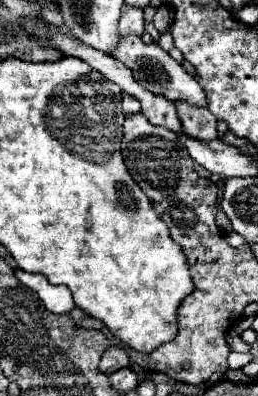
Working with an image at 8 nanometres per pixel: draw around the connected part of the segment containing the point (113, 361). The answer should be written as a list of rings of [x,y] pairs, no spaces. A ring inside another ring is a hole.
[[[109,347],[103,355],[101,355],[101,363],[99,363],[99,371],[111,375],[121,367],[129,365],[129,357],[125,353],[125,349],[121,347]]]

